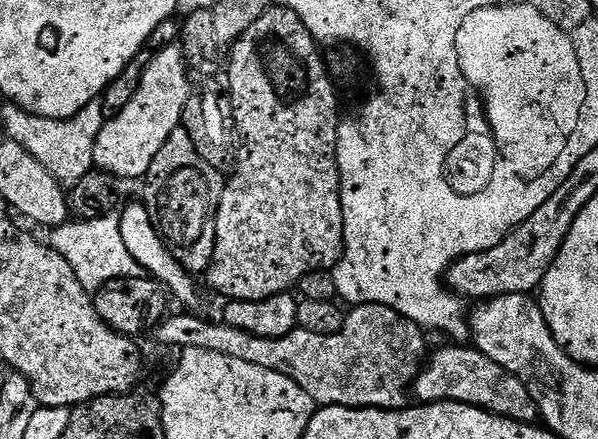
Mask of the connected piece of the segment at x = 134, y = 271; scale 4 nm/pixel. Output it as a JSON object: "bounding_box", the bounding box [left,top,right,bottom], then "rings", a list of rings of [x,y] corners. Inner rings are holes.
{"bounding_box":[49,215,144,290],"rings":[[[118,215],[60,224],[59,227],[50,229],[49,236],[51,236],[49,237],[51,247],[57,249],[61,258],[69,262],[69,266],[73,266],[73,274],[77,274],[77,282],[81,282],[81,286],[85,286],[88,290],[104,288],[109,282],[121,278],[144,275],[142,266],[125,248]]]}

